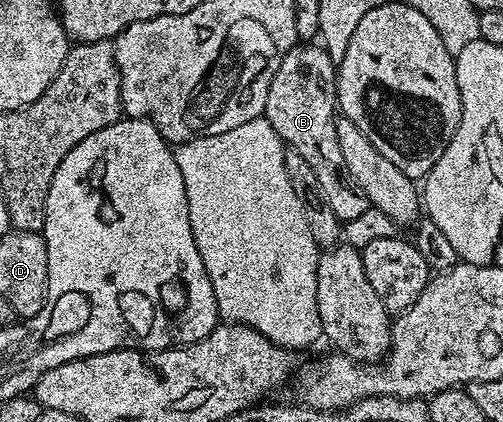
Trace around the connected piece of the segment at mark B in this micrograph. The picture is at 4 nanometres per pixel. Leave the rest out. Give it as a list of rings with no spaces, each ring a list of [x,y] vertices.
[[[317,44],[292,46],[279,64],[275,72],[275,80],[271,80],[271,92],[267,92],[267,104],[263,116],[271,124],[271,128],[275,128],[275,132],[286,147],[299,152],[299,156],[303,156],[303,160],[311,164],[311,172],[315,172],[319,180],[323,200],[330,206],[331,212],[335,212],[337,219],[344,224],[355,220],[355,216],[359,216],[362,212],[367,212],[369,201],[359,188],[359,184],[351,181],[347,172],[343,152],[339,149],[336,128],[338,115],[335,113],[337,109],[337,66],[330,60],[327,51]]]

